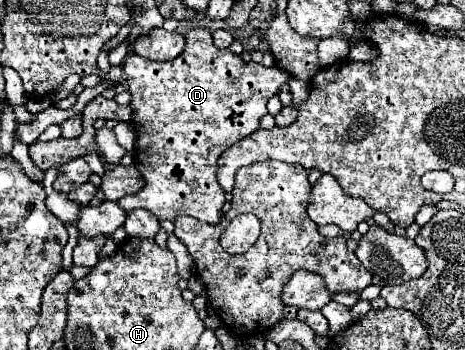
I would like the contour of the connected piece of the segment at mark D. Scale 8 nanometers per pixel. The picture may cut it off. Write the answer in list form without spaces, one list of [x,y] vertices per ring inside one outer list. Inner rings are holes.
[[[193,28],[187,32],[185,50],[183,54],[179,54],[179,58],[171,62],[151,62],[129,52],[121,68],[131,92],[131,126],[137,132],[135,168],[141,174],[145,186],[135,194],[125,194],[117,200],[117,204],[125,212],[145,208],[159,220],[175,220],[177,216],[185,214],[209,224],[217,224],[221,220],[221,208],[225,204],[225,192],[215,182],[217,158],[227,146],[259,128],[259,120],[267,114],[265,102],[271,96],[279,94],[281,86],[291,80],[291,74],[283,72],[279,66],[267,68],[263,64],[243,62],[241,56],[233,54],[229,48],[217,48],[213,44],[211,32],[201,28]]]

